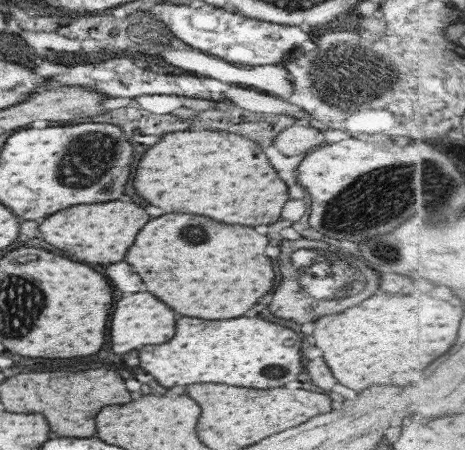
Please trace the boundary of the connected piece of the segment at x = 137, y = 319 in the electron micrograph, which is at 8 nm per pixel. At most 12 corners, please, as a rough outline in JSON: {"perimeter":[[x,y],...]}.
{"perimeter":[[150,293],[114,303],[116,355],[174,335],[174,313]]}

